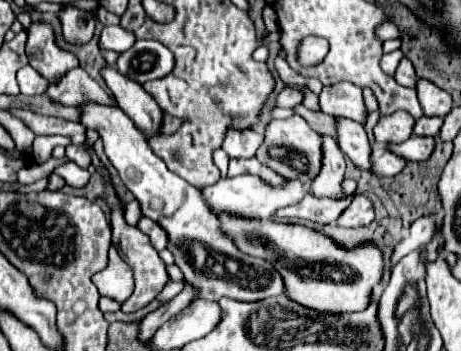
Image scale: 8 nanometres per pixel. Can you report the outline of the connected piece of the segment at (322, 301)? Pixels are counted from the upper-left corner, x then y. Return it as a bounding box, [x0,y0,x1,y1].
[219,213,383,313]

